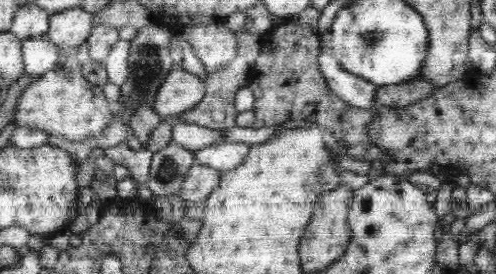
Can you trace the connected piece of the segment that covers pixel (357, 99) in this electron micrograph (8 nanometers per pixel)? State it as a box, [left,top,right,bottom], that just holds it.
[320,50,377,107]

